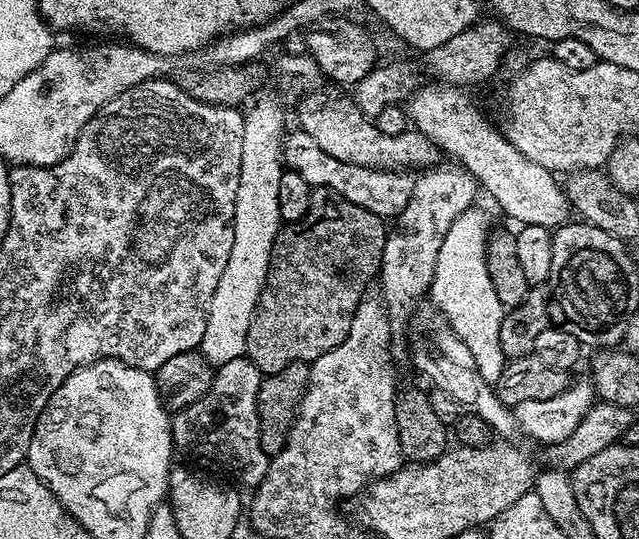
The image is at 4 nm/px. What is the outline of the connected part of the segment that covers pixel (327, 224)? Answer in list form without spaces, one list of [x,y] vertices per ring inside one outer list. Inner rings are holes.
[[[327,188],[313,189],[310,194],[308,214],[304,214],[304,218],[300,218],[295,224],[286,224],[279,231],[277,238],[274,239],[272,254],[268,262],[268,274],[264,278],[264,286],[260,290],[260,298],[254,311],[254,317],[248,326],[246,359],[252,361],[265,375],[271,376],[276,374],[276,370],[284,370],[284,366],[288,366],[292,362],[300,362],[301,360],[313,362],[316,358],[328,354],[328,350],[336,350],[336,346],[340,346],[340,342],[344,342],[344,338],[348,338],[348,330],[352,326],[352,318],[356,314],[356,306],[367,295],[366,287],[369,286],[370,279],[373,276],[375,279],[379,275],[382,267],[382,251],[386,245],[387,235],[387,221],[381,216],[372,214],[372,210],[364,210],[364,206],[356,206],[356,202],[348,202],[343,196]]]

